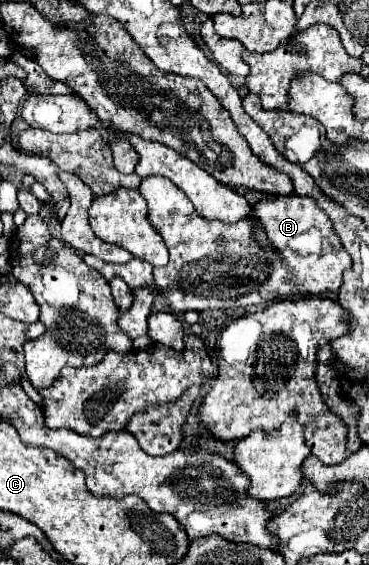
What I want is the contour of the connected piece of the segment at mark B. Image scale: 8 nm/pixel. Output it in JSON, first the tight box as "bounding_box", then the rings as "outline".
{"bounding_box":[117,176,351,340],"outline":[[[153,176],[141,182],[139,192],[147,200],[149,222],[165,240],[171,260],[165,267],[153,268],[153,284],[143,284],[131,290],[135,300],[117,320],[131,340],[147,334],[153,294],[157,292],[167,298],[171,310],[179,312],[265,306],[281,296],[293,294],[293,286],[303,294],[337,292],[341,288],[343,272],[351,268],[351,256],[333,232],[331,220],[311,198],[291,194],[277,196],[275,200],[261,200],[253,206],[253,216],[261,220],[267,238],[277,248],[277,252],[267,254],[267,250],[259,248],[253,240],[251,222],[241,220],[237,224],[223,224],[217,220],[201,220],[191,200],[171,180]]]}

